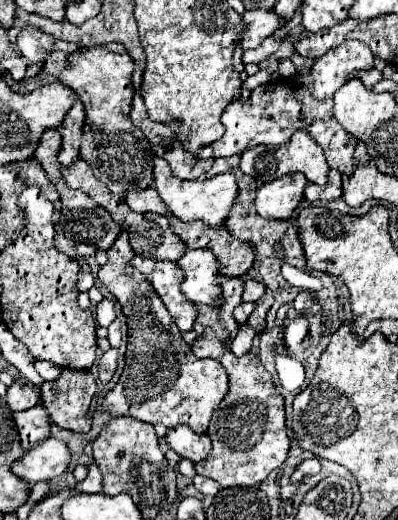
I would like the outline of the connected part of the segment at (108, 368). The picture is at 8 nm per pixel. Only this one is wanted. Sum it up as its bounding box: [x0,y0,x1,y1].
[97,347,117,383]

